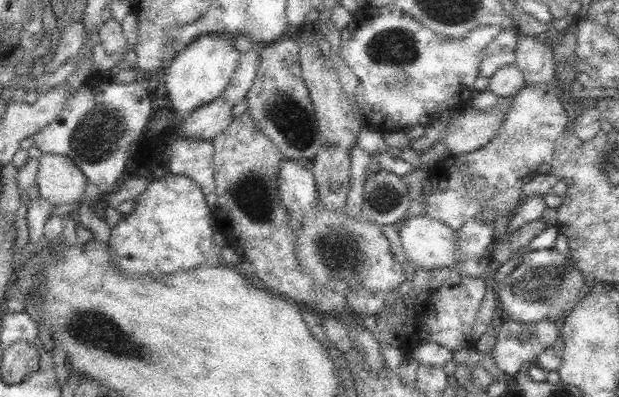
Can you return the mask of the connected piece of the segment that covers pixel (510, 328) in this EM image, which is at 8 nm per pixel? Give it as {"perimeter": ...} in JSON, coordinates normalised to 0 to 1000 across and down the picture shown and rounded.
{"perimeter":[[[889,806],[871,814],[809,814],[792,892],[813,940],[832,947],[847,914],[866,917],[879,879],[901,859],[901,824]]]}

